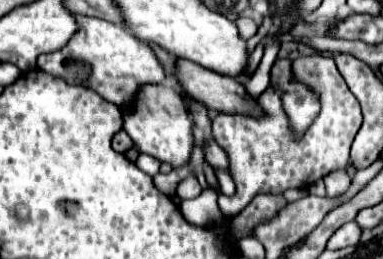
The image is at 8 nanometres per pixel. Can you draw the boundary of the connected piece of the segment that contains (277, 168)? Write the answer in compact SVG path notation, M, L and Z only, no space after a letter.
M297 58L293 66L299 66L299 80L319 94L321 104L319 116L301 138L295 138L295 132L289 128L289 118L283 112L273 86L269 86L269 108L265 108L263 118L219 114L219 118L213 120L213 134L217 144L227 150L231 176L237 186L235 196L219 196L219 208L227 218L239 214L257 194L281 194L287 188L305 188L329 172L347 166L351 142L361 128L361 108L357 98L347 88L333 58Z

